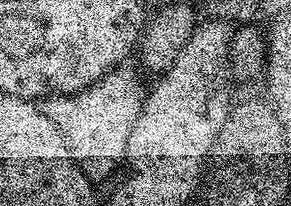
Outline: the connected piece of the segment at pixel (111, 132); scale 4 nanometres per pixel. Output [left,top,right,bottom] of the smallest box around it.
[38,65,145,181]

